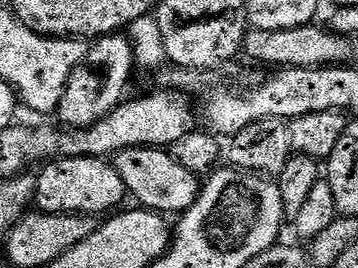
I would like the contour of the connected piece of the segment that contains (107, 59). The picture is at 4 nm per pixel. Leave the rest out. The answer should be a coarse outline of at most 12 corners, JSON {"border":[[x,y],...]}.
{"border":[[124,34],[98,38],[71,71],[56,119],[86,129],[126,100]]}

